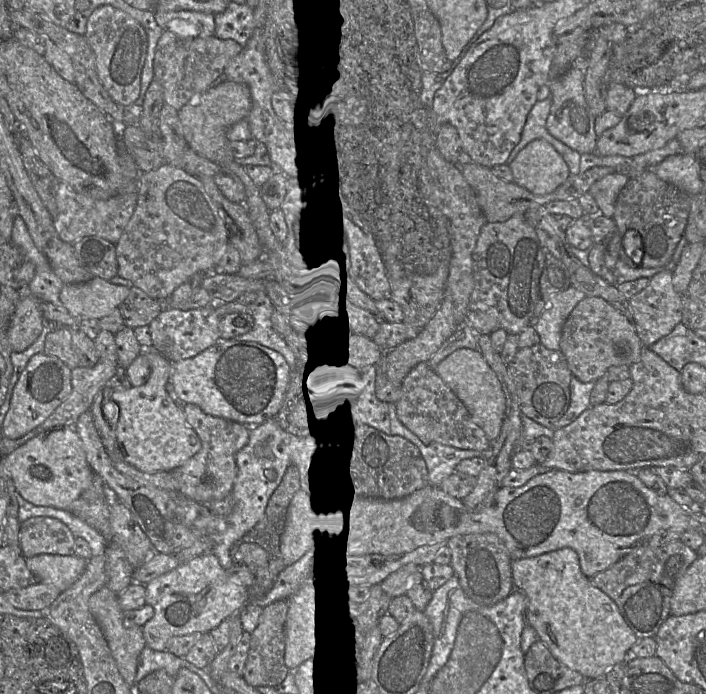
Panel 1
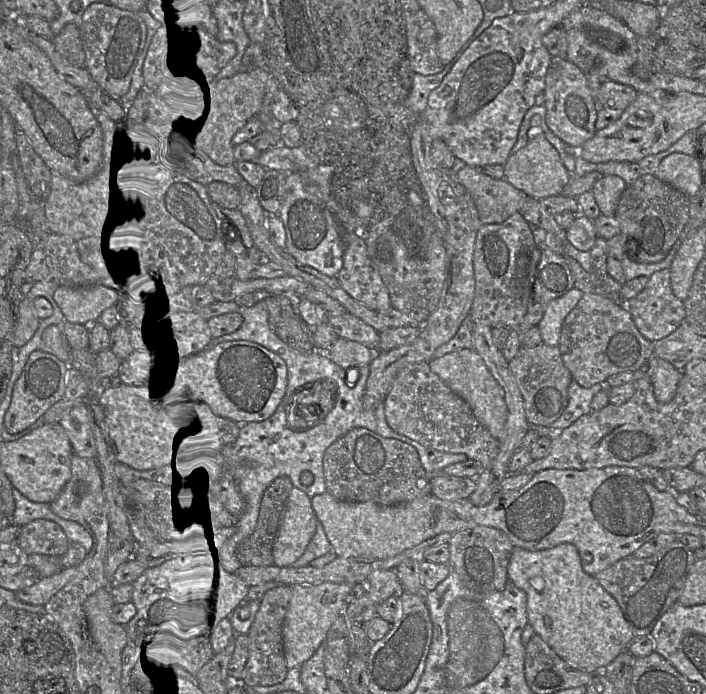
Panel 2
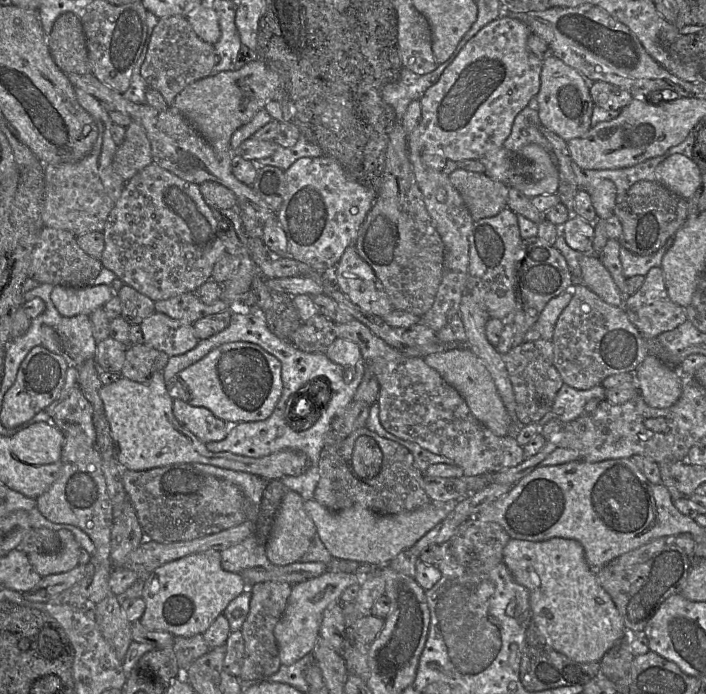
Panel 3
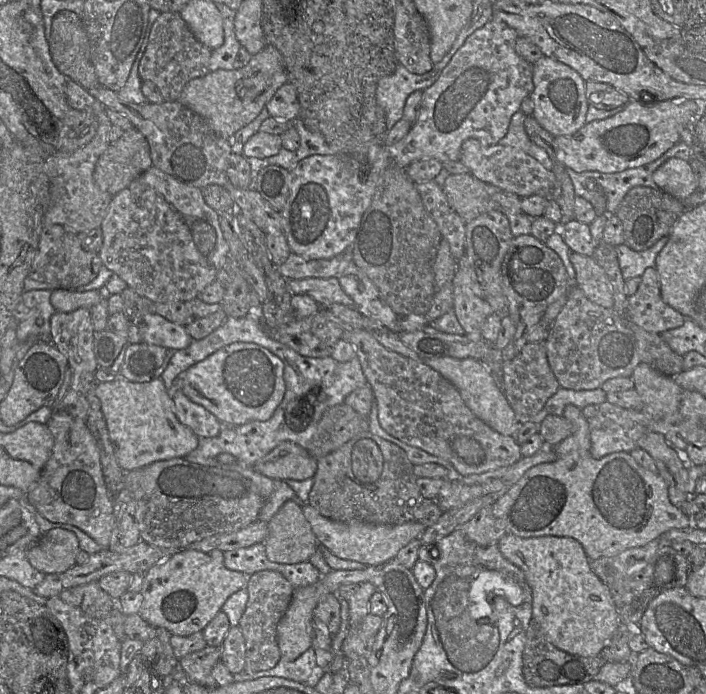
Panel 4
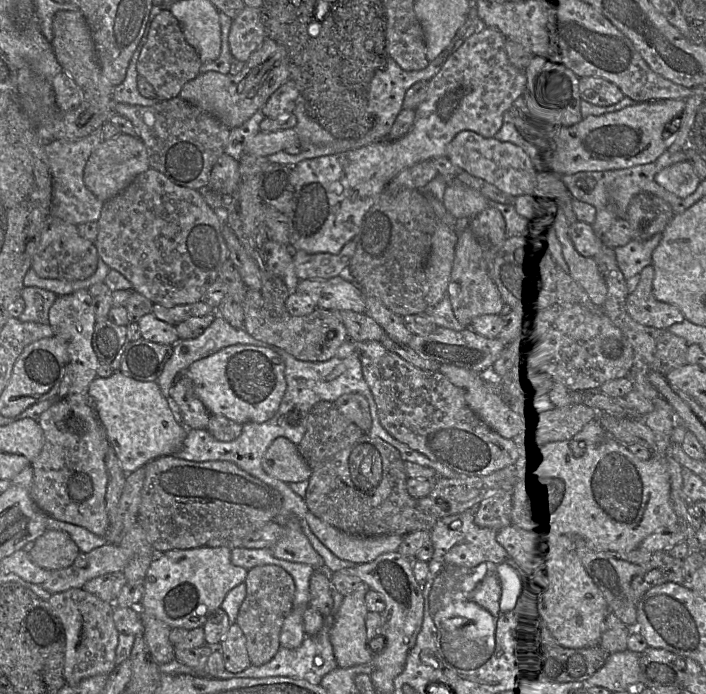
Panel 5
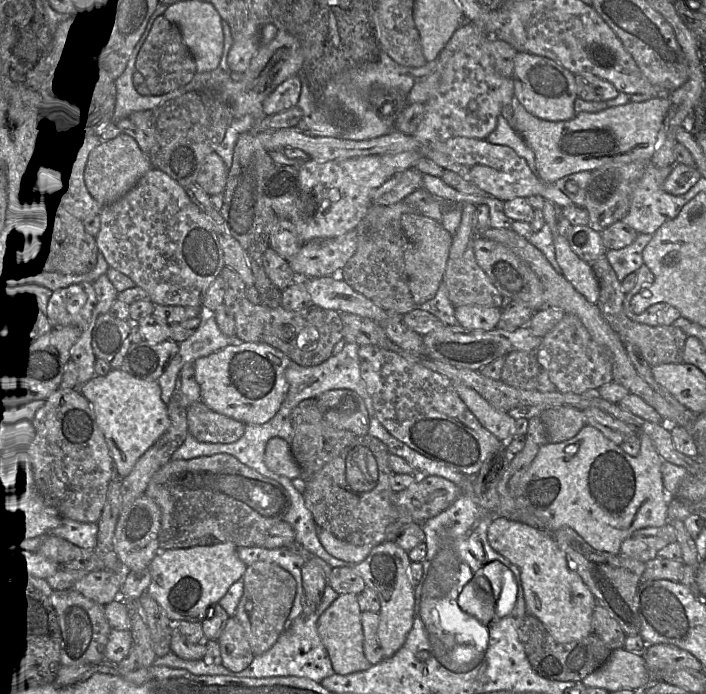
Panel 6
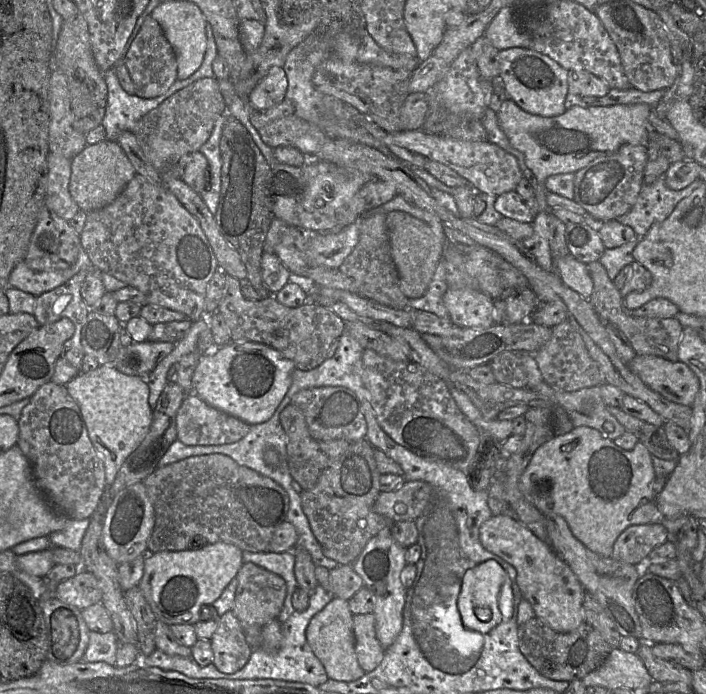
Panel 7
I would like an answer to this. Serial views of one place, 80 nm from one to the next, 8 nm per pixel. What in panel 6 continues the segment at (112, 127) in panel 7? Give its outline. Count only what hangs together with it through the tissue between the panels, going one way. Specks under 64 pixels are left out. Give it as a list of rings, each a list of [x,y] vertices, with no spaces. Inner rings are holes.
[[[140,49],[132,52],[124,72],[114,81],[116,101],[112,118],[113,123],[123,118],[129,118],[133,112],[156,108],[175,97],[183,95],[181,90],[175,90],[171,94],[167,93],[160,96],[142,96],[136,91],[133,85],[133,74],[136,71],[136,58]]]

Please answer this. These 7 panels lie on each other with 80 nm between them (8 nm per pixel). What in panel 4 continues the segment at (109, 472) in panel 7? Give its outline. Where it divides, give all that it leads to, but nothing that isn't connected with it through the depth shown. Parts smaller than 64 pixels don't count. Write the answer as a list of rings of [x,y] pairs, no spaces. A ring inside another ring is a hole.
[[[119,374],[112,381],[96,382],[94,390],[101,402],[116,459],[124,472],[156,461],[184,458],[197,448],[198,436],[177,419],[171,393],[160,377],[150,382],[133,382]]]

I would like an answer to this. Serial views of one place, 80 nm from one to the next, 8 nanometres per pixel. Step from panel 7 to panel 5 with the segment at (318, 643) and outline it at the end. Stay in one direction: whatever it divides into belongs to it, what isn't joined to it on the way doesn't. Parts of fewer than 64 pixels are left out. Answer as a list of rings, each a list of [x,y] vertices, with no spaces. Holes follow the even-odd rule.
[[[362,584],[344,596],[338,611],[330,619],[329,639],[337,666],[350,668],[370,664],[372,654],[367,644],[365,618],[368,613],[365,595],[370,590]]]

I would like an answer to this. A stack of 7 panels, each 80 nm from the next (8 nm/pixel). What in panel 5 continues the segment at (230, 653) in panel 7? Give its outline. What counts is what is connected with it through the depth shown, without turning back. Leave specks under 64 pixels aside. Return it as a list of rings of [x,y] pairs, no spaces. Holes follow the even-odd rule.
[[[230,624],[227,634],[219,644],[226,671],[242,672],[251,665],[245,636],[237,624]]]

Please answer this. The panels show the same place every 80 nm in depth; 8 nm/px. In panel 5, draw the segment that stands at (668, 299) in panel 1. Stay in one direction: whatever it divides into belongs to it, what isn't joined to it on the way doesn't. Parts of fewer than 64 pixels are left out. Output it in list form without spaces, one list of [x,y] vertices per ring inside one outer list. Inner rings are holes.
[[[652,265],[646,266],[640,275],[640,281],[637,288],[628,294],[626,299],[626,310],[629,316],[637,323],[653,327],[656,329],[668,329],[673,324],[683,322],[685,317],[683,313],[674,305],[658,301],[653,295],[653,280],[655,271]]]

